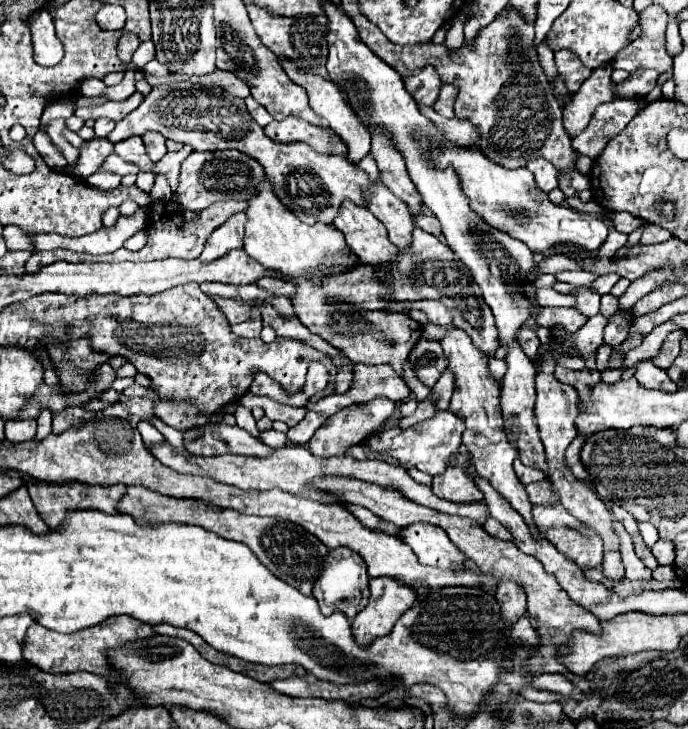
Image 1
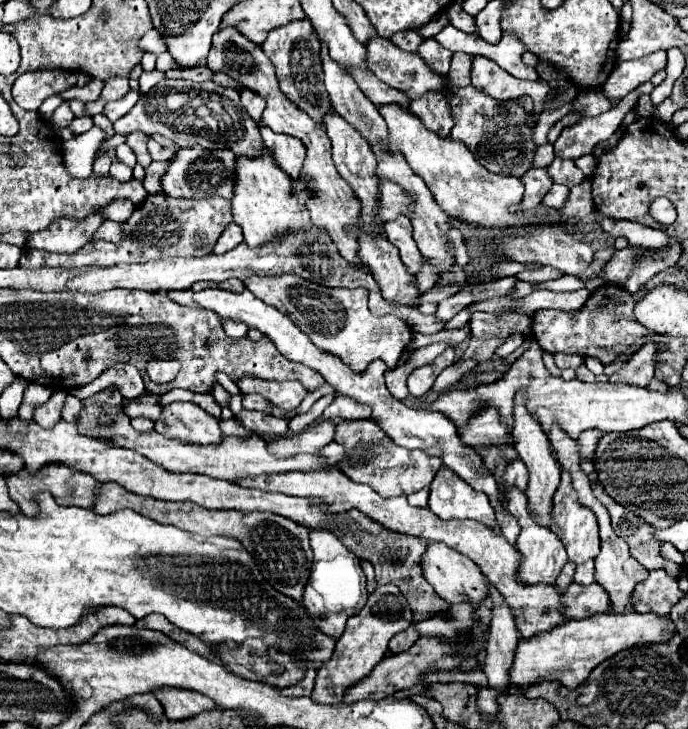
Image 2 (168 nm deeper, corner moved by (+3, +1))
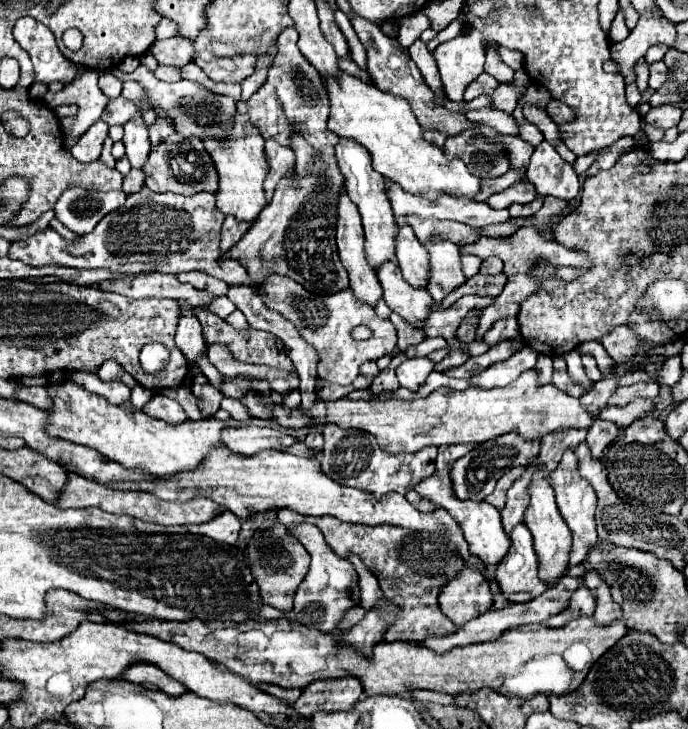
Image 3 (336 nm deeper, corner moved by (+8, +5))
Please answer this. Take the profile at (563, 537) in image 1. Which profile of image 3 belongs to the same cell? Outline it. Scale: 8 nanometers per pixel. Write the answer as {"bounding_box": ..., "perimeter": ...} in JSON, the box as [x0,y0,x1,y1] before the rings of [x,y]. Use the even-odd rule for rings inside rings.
{"bounding_box":[549,449,597,567],"perimeter":[[[567,449],[563,453],[563,459],[561,459],[559,467],[549,473],[549,485],[553,487],[555,497],[557,497],[557,507],[559,507],[565,523],[569,525],[569,529],[573,533],[573,549],[571,549],[571,561],[569,561],[569,567],[573,567],[573,565],[579,565],[585,559],[587,551],[597,543],[597,531],[595,531],[597,495],[595,495],[595,489],[591,487],[591,483],[587,483],[579,475],[579,471],[577,471],[577,455],[571,449]]]}

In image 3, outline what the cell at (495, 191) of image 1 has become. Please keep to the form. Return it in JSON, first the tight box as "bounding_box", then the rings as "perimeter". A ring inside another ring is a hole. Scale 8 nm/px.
{"bounding_box":[321,71,481,199],"perimeter":[[[339,71],[339,75],[325,75],[321,79],[325,83],[325,89],[327,89],[327,95],[329,95],[329,107],[331,107],[329,129],[333,133],[337,133],[339,137],[345,137],[345,139],[351,139],[351,141],[363,145],[373,157],[375,171],[379,171],[383,177],[391,179],[393,183],[399,183],[405,191],[415,193],[415,195],[437,197],[437,195],[447,193],[447,195],[453,195],[453,197],[469,197],[469,199],[473,199],[477,195],[481,179],[471,175],[467,165],[461,159],[455,159],[455,161],[445,159],[443,149],[439,149],[435,145],[429,145],[423,139],[421,127],[419,127],[411,107],[407,107],[407,103],[403,99],[399,99],[391,93],[385,93],[385,91],[381,91],[381,89],[361,81],[355,75],[345,73],[345,71]]]}

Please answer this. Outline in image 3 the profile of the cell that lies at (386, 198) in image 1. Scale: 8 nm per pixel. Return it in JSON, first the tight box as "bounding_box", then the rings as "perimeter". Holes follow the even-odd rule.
{"bounding_box":[397,227,429,287],"perimeter":[[[401,227],[397,237],[397,261],[403,277],[413,287],[427,287],[429,283],[429,255],[417,241],[411,227]]]}

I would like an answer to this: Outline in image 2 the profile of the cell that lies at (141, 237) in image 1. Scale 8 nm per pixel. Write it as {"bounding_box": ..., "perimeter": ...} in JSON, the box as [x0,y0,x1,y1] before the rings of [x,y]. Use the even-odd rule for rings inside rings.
{"bounding_box":[96,221,124,245],"perimeter":[[[108,221],[104,223],[104,227],[100,227],[100,231],[96,233],[96,241],[104,239],[104,241],[112,241],[116,245],[120,245],[124,241],[124,233],[122,233],[122,225],[116,221]]]}

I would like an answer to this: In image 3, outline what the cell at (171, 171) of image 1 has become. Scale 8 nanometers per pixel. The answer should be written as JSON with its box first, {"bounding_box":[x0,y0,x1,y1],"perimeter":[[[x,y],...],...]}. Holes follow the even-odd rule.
{"bounding_box":[123,169,145,195],"perimeter":[[[131,169],[129,171],[129,175],[125,175],[123,177],[123,191],[127,193],[127,195],[131,195],[131,193],[137,193],[145,183],[143,183],[143,179],[145,179],[145,175],[143,175],[143,171],[141,169]]]}

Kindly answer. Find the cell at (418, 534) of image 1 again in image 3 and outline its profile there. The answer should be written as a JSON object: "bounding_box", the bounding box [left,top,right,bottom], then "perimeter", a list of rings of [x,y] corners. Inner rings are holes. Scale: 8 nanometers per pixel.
{"bounding_box":[439,567,493,627],"perimeter":[[[465,567],[457,579],[443,587],[439,605],[455,627],[463,627],[467,621],[491,609],[493,595],[489,581],[477,569]]]}

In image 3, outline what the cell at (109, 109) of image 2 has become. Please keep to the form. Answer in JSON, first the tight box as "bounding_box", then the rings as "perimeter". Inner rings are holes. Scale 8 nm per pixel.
{"bounding_box":[43,71,109,139],"perimeter":[[[89,71],[81,79],[67,83],[60,91],[47,91],[43,100],[48,107],[73,105],[73,103],[77,105],[77,115],[75,115],[71,133],[69,133],[69,137],[73,137],[73,139],[81,137],[101,117],[103,107],[109,101],[97,85],[97,73],[95,71]]]}

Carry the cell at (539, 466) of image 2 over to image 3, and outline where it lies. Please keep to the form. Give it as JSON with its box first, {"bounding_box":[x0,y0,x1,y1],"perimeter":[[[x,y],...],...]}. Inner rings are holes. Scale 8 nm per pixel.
{"bounding_box":[525,469,571,587],"perimeter":[[[537,469],[535,479],[529,485],[529,495],[531,495],[531,503],[525,511],[525,525],[529,527],[529,531],[533,535],[533,547],[535,547],[535,553],[539,557],[539,579],[547,587],[555,587],[559,583],[559,579],[565,575],[565,571],[569,569],[571,531],[569,531],[565,519],[561,517],[561,513],[557,509],[553,489],[547,483],[547,477],[545,477],[543,469]]]}

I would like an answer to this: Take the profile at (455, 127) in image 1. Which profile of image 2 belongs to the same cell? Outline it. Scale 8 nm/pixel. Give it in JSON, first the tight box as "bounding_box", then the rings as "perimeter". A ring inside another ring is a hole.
{"bounding_box":[354,79,410,109],"perimeter":[[[354,79],[358,83],[358,87],[364,91],[364,95],[374,103],[374,105],[390,105],[396,103],[404,109],[410,107],[410,99],[408,95],[404,95],[404,91],[392,89],[388,85],[384,85],[380,79]]]}

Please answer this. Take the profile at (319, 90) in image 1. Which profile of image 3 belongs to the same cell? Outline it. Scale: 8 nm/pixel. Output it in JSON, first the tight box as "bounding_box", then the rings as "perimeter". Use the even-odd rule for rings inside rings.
{"bounding_box":[335,139,399,271],"perimeter":[[[341,139],[339,145],[335,147],[335,153],[337,153],[339,169],[345,175],[347,195],[361,213],[363,231],[365,231],[367,263],[373,271],[377,271],[383,263],[395,259],[395,239],[397,239],[397,231],[399,231],[395,225],[395,217],[391,215],[391,205],[387,199],[387,191],[385,191],[385,179],[371,167],[371,155],[365,147],[359,147],[357,143]]]}

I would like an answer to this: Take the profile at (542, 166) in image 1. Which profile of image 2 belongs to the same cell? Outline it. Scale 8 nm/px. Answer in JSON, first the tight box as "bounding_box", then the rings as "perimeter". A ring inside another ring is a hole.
{"bounding_box":[520,167,552,211],"perimeter":[[[530,167],[524,175],[524,199],[520,203],[520,207],[524,207],[524,211],[530,211],[534,207],[538,207],[544,199],[544,195],[550,191],[552,187],[552,179],[548,177],[548,171],[544,167]]]}

